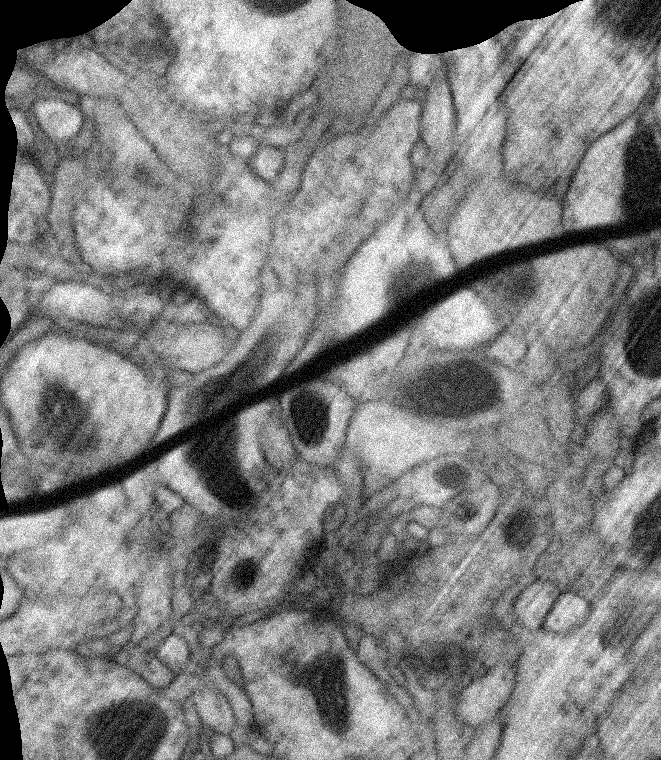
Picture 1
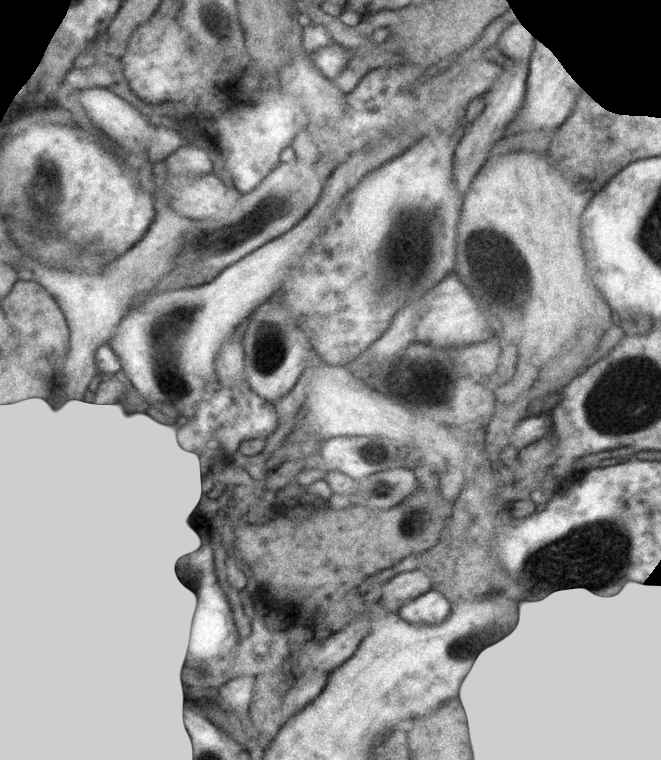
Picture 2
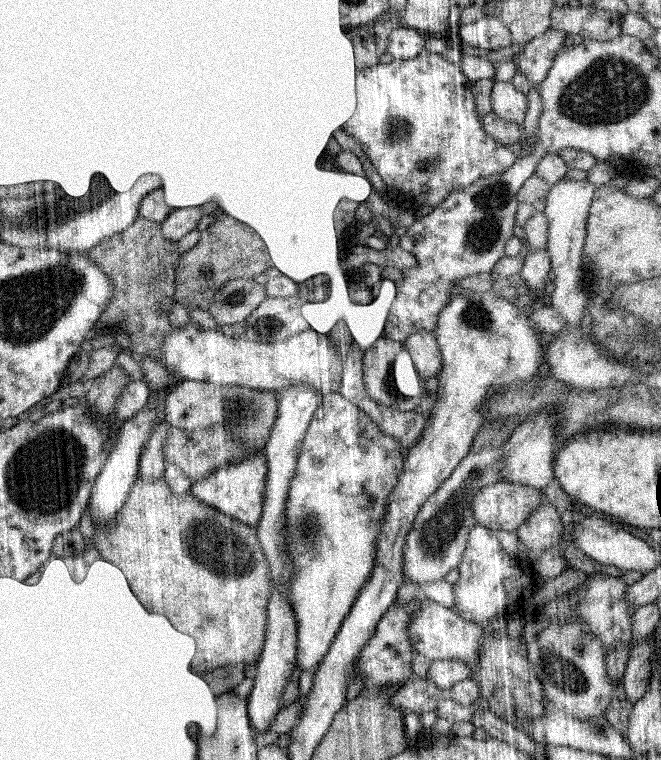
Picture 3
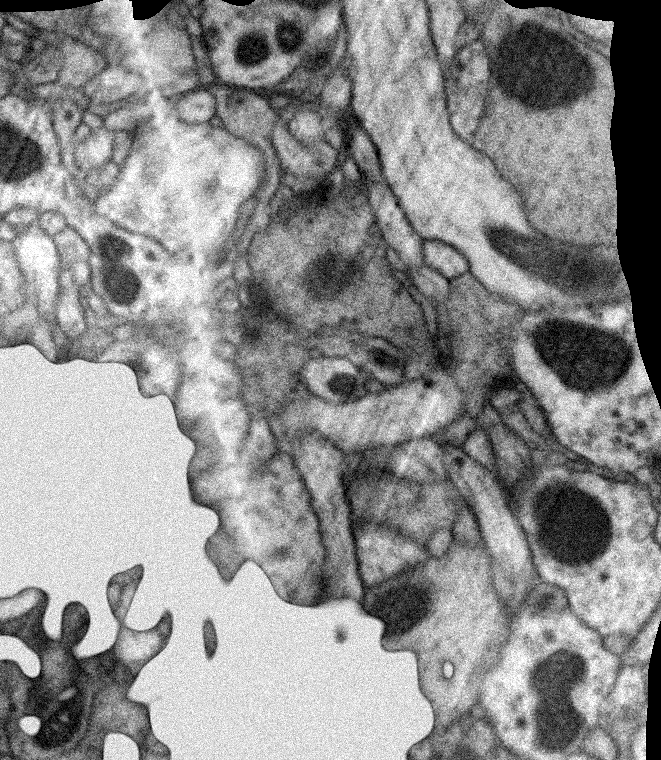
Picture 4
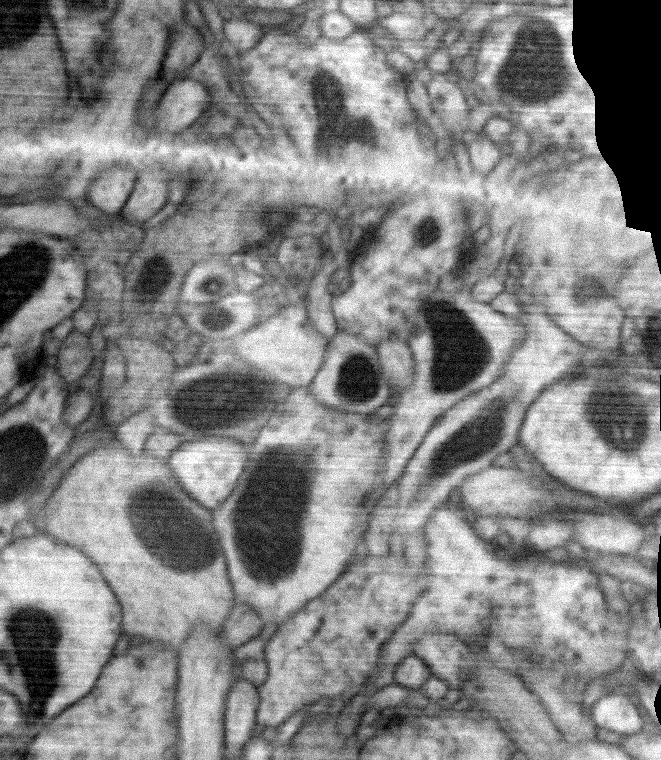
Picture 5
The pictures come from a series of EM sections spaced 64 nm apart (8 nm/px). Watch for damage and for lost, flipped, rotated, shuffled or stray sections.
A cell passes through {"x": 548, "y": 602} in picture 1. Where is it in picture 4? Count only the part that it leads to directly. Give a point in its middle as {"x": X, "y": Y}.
{"x": 430, "y": 284}

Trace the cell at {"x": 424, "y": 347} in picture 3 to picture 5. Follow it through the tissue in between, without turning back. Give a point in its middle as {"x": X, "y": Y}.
{"x": 397, "y": 366}

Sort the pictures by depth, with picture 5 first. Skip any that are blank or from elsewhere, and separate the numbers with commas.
5, 1, 2, 3, 4

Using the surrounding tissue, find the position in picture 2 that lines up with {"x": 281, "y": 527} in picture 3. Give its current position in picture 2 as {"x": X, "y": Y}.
{"x": 429, "y": 260}

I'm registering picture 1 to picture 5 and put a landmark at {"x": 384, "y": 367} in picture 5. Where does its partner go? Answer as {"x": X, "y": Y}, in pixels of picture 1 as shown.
{"x": 285, "y": 430}

